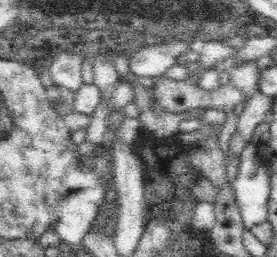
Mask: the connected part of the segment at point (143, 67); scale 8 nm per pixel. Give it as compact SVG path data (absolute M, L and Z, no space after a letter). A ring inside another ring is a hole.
M170 40L164 45L141 47L127 58L130 73L142 77L160 76L175 64L175 59L181 53L185 53L190 47L195 45L178 40Z

